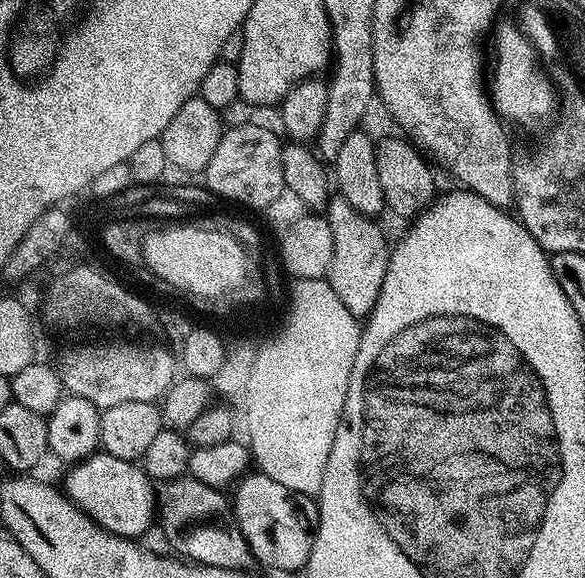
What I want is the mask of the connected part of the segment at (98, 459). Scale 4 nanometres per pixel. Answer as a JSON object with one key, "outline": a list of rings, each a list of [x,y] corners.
{"outline":[[[96,451],[68,469],[71,470],[67,473],[67,497],[100,528],[119,537],[139,539],[153,525],[157,517],[157,489],[136,462]]]}

